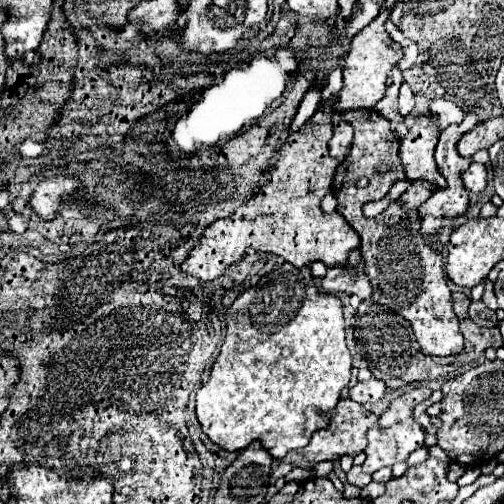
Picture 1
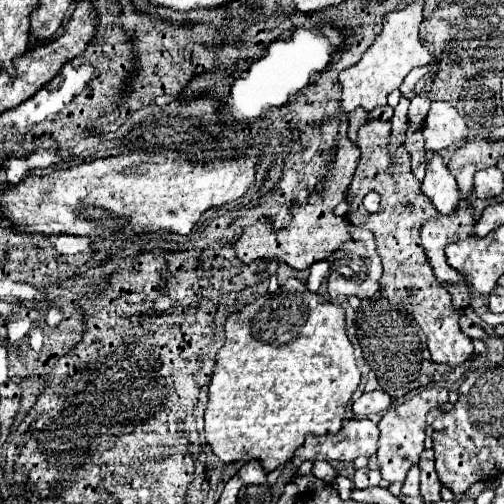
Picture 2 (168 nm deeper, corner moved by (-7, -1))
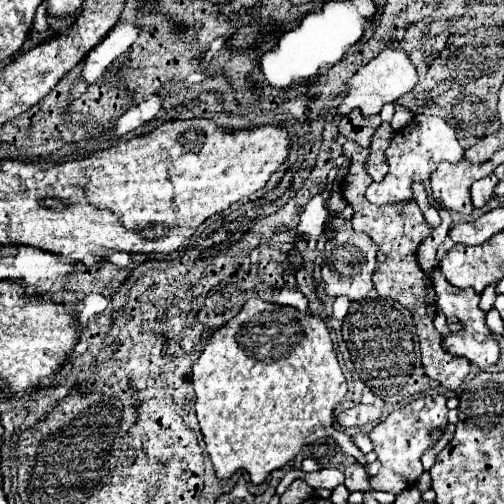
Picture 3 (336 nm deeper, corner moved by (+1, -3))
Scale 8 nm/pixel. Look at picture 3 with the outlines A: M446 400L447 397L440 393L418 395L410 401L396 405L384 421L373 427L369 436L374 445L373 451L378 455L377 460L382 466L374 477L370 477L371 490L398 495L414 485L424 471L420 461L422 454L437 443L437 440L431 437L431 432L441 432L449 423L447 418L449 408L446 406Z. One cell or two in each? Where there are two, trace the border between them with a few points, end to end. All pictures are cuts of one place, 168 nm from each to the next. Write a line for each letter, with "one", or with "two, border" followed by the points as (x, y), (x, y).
A: one

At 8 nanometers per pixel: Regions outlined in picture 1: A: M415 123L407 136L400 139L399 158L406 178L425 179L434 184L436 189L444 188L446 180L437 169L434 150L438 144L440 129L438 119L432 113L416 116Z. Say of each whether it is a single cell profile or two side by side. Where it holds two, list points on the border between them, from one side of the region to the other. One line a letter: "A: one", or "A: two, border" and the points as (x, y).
A: one

